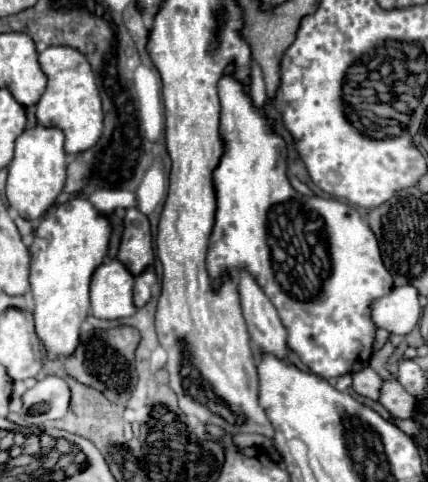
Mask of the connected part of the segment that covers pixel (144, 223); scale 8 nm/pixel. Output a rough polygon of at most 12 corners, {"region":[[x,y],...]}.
{"region":[[129,208],[117,258],[141,274],[155,260],[149,220]]}

